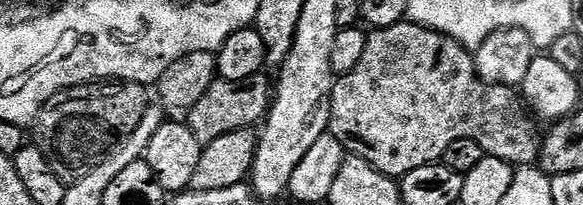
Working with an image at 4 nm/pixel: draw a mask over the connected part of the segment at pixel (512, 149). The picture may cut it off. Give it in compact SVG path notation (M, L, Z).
M410 22L374 29L365 42L361 62L331 86L329 134L341 142L344 153L360 156L369 166L392 178L402 178L409 170L417 170L417 166L442 161L445 149L461 138L477 142L486 155L501 158L512 166L534 165L541 140L538 135L535 137L530 119L515 88L487 84L479 77L474 55L468 49L453 38Z

